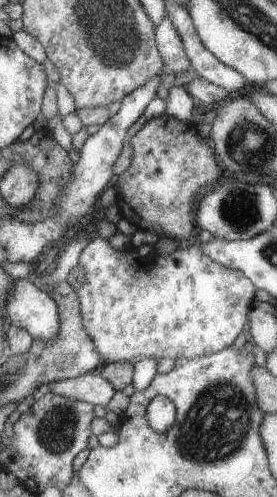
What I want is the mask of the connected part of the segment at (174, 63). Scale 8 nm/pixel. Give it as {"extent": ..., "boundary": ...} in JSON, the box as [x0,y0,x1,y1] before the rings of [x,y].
{"extent":[157,16,190,76],"boundary":[[[168,16],[157,27],[157,43],[162,61],[165,63],[162,68],[163,72],[179,76],[189,70],[190,58],[182,45],[182,37]]]}

